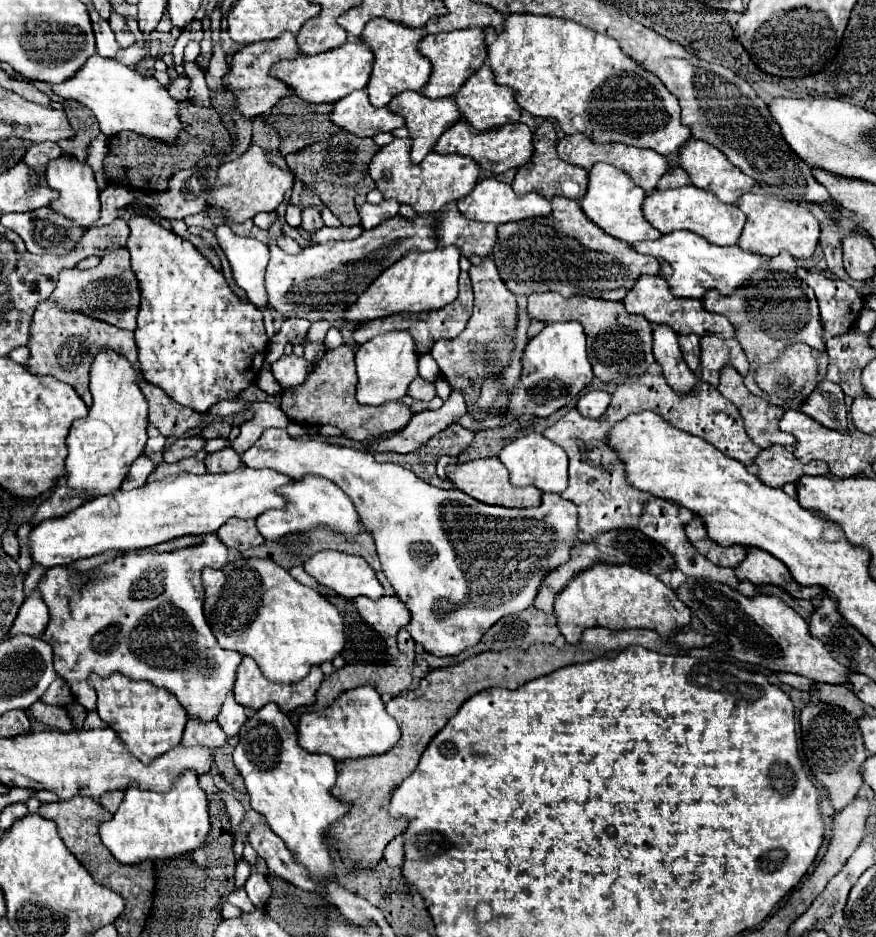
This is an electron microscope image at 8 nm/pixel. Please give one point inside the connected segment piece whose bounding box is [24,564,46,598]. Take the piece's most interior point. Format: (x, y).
(31, 578)

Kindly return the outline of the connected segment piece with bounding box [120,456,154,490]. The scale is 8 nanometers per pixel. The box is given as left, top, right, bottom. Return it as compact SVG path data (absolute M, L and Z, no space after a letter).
M144 456L136 458L134 464L130 466L130 472L128 472L128 476L126 476L126 480L122 482L120 488L122 490L132 490L132 488L144 486L152 470L154 470L154 464L152 464L150 458L144 458Z

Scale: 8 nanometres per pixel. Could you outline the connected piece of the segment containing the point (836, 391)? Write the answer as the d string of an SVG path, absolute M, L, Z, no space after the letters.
M822 380L816 390L800 404L804 414L810 414L814 420L824 424L826 428L834 430L848 430L846 422L846 406L844 406L844 392L838 384Z

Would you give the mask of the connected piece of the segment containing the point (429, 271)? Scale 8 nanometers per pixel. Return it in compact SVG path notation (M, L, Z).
M446 246L436 248L432 252L418 252L410 250L400 262L394 262L368 290L344 312L344 318L348 322L366 322L374 318L384 318L398 312L426 312L426 310L438 310L458 296L458 274L460 274L460 248L458 246Z

